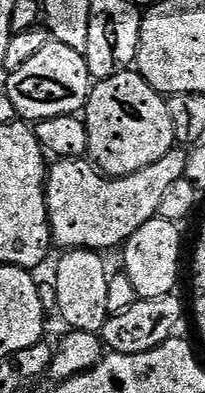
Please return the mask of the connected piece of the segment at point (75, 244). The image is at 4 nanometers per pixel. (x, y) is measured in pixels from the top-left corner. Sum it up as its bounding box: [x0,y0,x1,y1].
[47,167,154,251]

